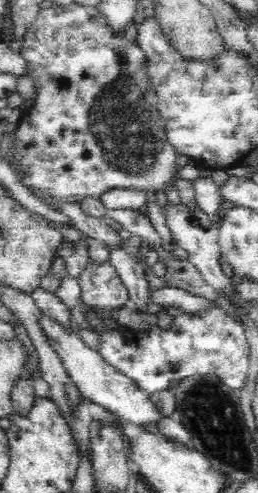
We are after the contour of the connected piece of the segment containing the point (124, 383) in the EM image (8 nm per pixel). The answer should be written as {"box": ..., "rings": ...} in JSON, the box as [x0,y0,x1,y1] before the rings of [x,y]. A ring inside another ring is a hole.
{"box":[38,312,163,426],"rings":[[[44,312],[40,314],[38,321],[40,321],[38,326],[41,333],[46,337],[52,350],[59,356],[68,377],[75,383],[84,398],[90,398],[92,402],[100,404],[112,414],[138,426],[157,424],[162,418],[163,415],[154,408],[148,395],[139,390],[138,386],[130,381],[130,378],[120,374],[113,366],[106,364],[98,351],[86,346],[86,342],[80,338],[80,334],[70,331],[68,327],[64,327],[58,320],[50,318]]]}

